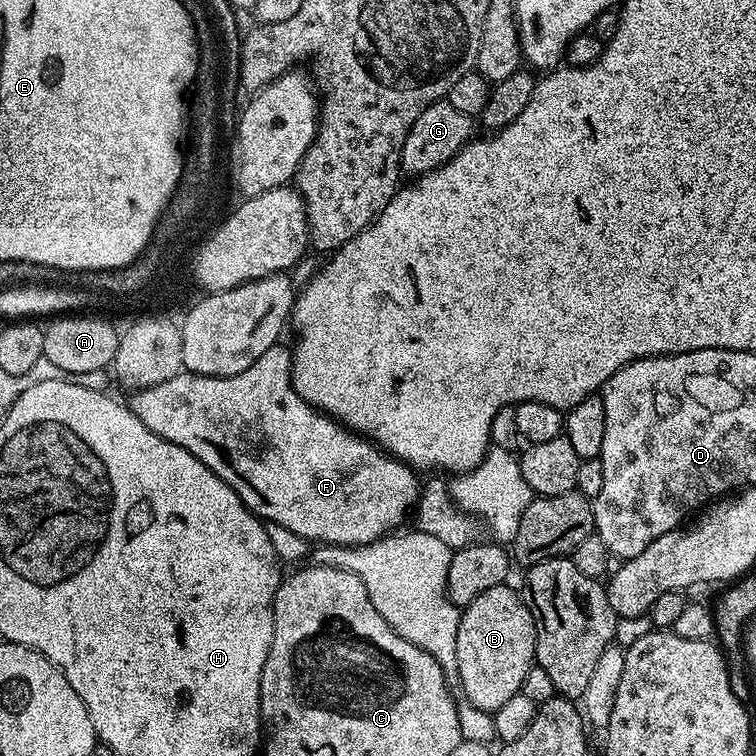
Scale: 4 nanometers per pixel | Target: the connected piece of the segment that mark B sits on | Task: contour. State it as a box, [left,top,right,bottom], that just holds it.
[456,583,536,714]

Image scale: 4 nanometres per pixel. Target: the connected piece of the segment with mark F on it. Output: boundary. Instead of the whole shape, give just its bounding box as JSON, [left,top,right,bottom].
[127,342,422,548]

